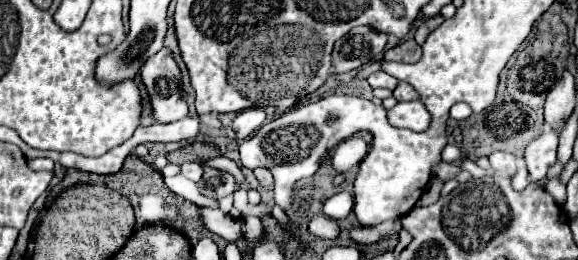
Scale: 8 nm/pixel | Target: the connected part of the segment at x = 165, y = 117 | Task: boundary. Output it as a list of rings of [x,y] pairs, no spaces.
[[[161,48],[145,66],[141,68],[141,82],[151,100],[151,116],[155,122],[169,124],[185,118],[189,114],[185,96],[179,88],[181,72],[173,62],[169,50]]]

